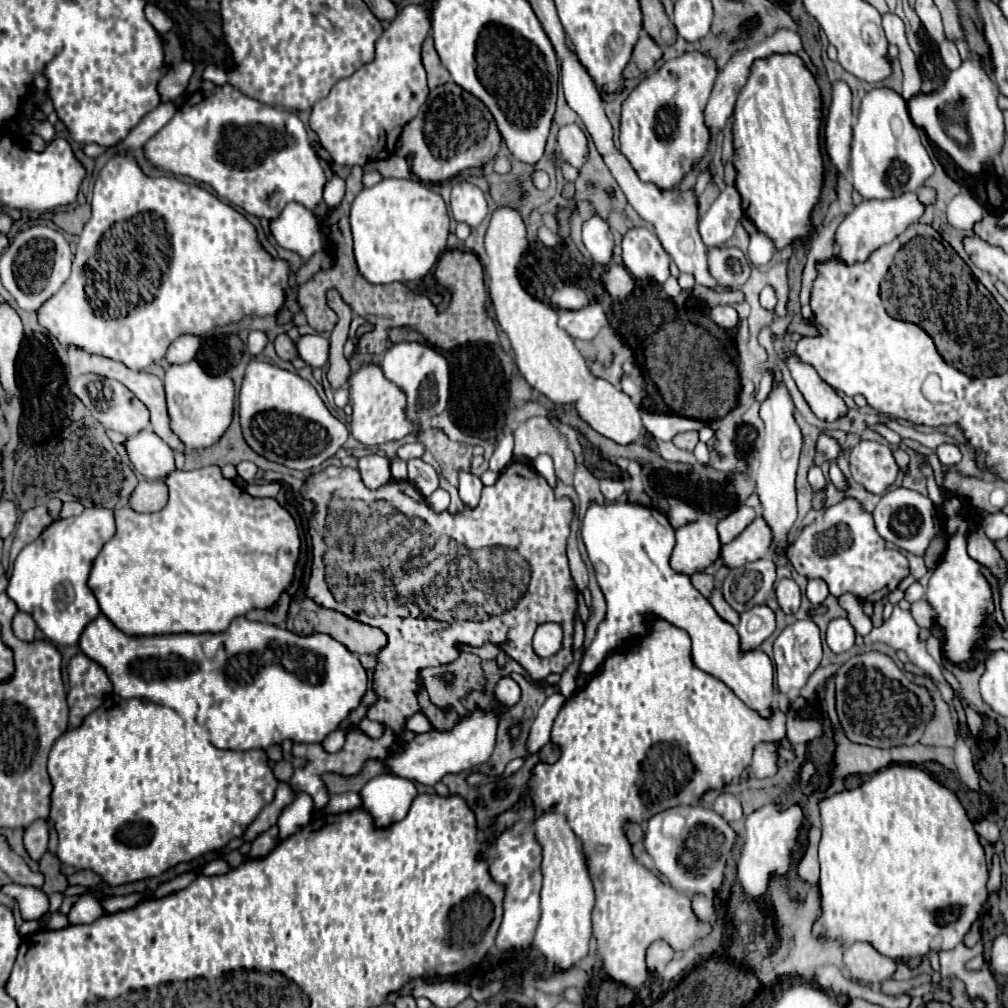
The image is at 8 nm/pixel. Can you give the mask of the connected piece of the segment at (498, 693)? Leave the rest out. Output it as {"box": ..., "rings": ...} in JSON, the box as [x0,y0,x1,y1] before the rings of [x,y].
{"box":[493,677,521,707],"rings":[[[501,677],[497,683],[495,683],[495,689],[493,689],[493,697],[497,699],[497,703],[501,707],[513,707],[519,699],[521,699],[521,687],[511,679],[511,677]]]}

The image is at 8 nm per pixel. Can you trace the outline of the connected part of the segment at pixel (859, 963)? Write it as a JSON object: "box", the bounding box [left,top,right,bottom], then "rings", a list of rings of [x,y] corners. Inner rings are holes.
{"box":[845,943,897,985],"rings":[[[853,943],[845,949],[845,965],[853,979],[865,985],[879,985],[887,981],[897,963],[885,955],[881,955],[871,943]]]}

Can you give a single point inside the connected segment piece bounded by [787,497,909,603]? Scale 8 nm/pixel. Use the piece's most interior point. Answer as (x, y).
(843, 540)

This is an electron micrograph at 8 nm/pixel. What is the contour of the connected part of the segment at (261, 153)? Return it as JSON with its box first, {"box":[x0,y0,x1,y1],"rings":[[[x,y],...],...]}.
{"box":[143,85,327,221],"rings":[[[217,85],[209,95],[189,95],[173,119],[143,145],[143,153],[153,167],[207,183],[221,199],[269,221],[291,201],[309,211],[323,201],[327,179],[301,119],[287,111],[281,115],[231,85]]]}

